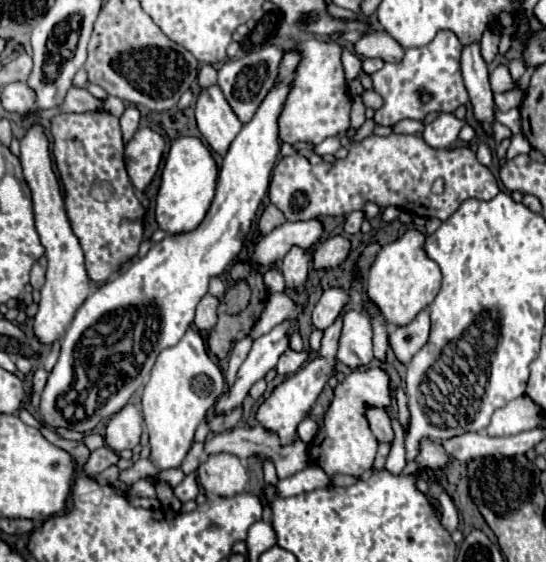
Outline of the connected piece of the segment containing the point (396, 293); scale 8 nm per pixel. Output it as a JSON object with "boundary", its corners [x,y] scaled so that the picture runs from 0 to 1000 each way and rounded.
{"boundary":[[[764,407],[742,411],[727,429],[705,436],[672,489],[672,525],[698,550],[709,575],[745,578],[797,532],[808,507],[808,479],[775,443],[778,418]]]}

